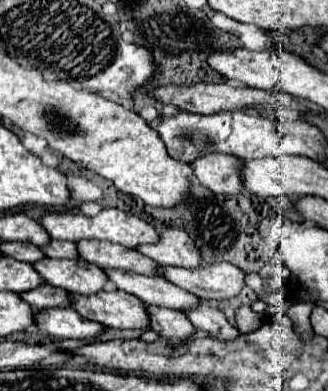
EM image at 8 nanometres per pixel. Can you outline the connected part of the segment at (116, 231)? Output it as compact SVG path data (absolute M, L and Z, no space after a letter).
M101 209L95 217L87 217L83 213L45 213L39 221L41 221L41 227L53 239L63 239L63 241L73 241L73 243L79 239L101 239L101 241L113 241L123 247L135 249L137 245L157 241L157 231L147 221L119 209Z

